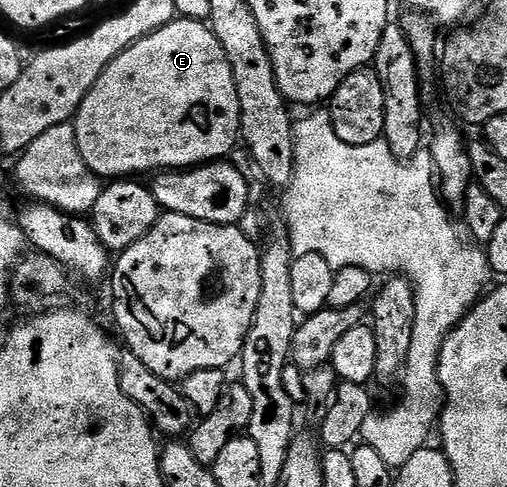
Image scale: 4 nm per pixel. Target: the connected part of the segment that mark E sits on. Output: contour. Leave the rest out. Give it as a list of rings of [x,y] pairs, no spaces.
[[[177,17],[161,30],[146,35],[138,40],[128,50],[123,50],[105,70],[100,74],[100,79],[90,88],[90,92],[82,100],[80,109],[74,119],[76,127],[76,146],[80,149],[82,160],[94,173],[99,174],[104,180],[124,180],[129,176],[144,176],[147,170],[151,172],[171,172],[174,170],[185,171],[189,168],[203,166],[209,162],[224,160],[228,153],[235,148],[240,138],[240,105],[238,92],[234,84],[234,76],[230,72],[230,60],[226,60],[226,52],[222,52],[222,44],[218,44],[218,36],[214,36],[208,22],[196,22],[193,18]]]

